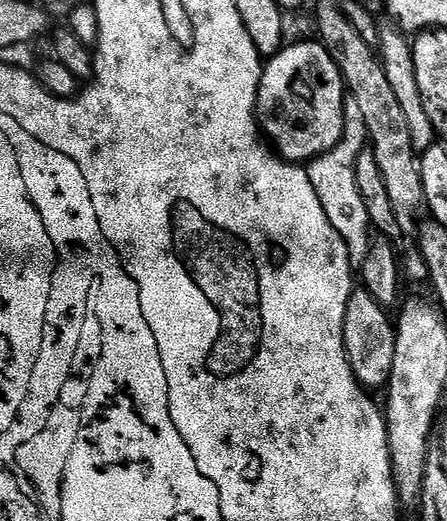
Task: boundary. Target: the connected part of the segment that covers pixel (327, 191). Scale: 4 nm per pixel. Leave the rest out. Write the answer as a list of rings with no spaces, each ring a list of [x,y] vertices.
[[[349,103],[345,107],[344,134],[342,140],[330,152],[313,159],[307,167],[308,175],[314,190],[318,193],[318,200],[334,225],[334,230],[343,238],[347,245],[347,254],[350,256],[351,268],[354,272],[360,272],[368,258],[368,252],[372,241],[371,222],[366,204],[362,201],[362,194],[358,192],[357,182],[354,180],[354,168],[357,158],[367,147],[368,129],[365,117],[359,111],[358,105]]]

